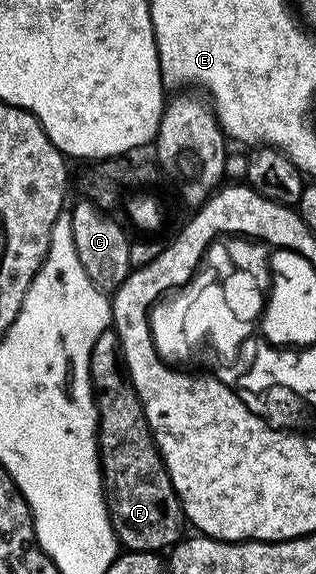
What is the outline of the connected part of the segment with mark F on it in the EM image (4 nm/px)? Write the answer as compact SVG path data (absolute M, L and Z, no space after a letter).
M112 329L100 333L92 349L90 381L98 404L98 454L110 524L125 550L165 552L183 538L182 502L146 423L140 397L120 366L118 335Z

